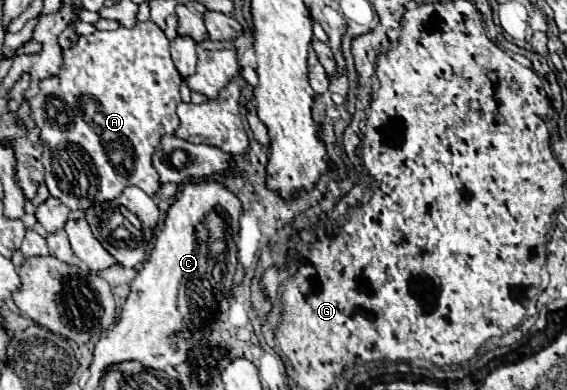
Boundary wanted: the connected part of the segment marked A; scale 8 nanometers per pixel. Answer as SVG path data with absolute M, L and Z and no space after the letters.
M144 21L144 23L136 23L132 29L126 27L118 27L114 31L94 31L92 35L80 37L78 43L70 49L64 49L62 53L62 67L60 73L48 79L40 81L40 91L38 95L34 95L28 105L30 105L30 117L36 123L36 127L40 129L40 139L44 143L44 155L42 155L42 165L44 165L44 183L50 191L52 197L60 199L64 205L68 205L72 211L74 209L88 209L94 203L102 203L108 199L116 199L116 195L120 195L120 191L128 185L136 185L140 187L144 193L154 195L154 191L158 189L158 179L156 179L156 171L152 167L152 151L156 149L156 143L160 143L162 135L172 135L174 129L178 127L178 117L176 117L176 105L180 103L180 83L182 77L176 71L172 59L170 59L170 45L168 39L164 35L164 31L154 25L152 21Z

